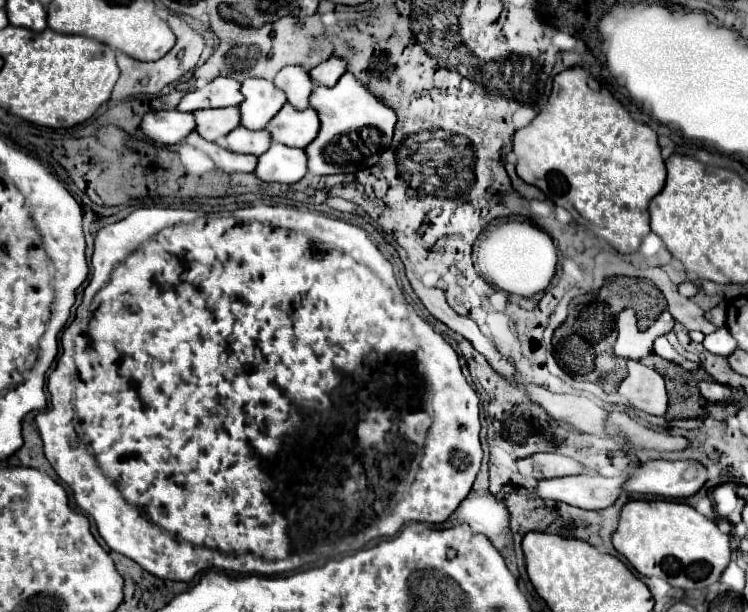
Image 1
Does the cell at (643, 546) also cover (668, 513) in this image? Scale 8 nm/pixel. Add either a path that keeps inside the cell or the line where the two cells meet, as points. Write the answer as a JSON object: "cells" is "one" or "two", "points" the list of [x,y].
{"cells":"one","points":[[649,526]]}

